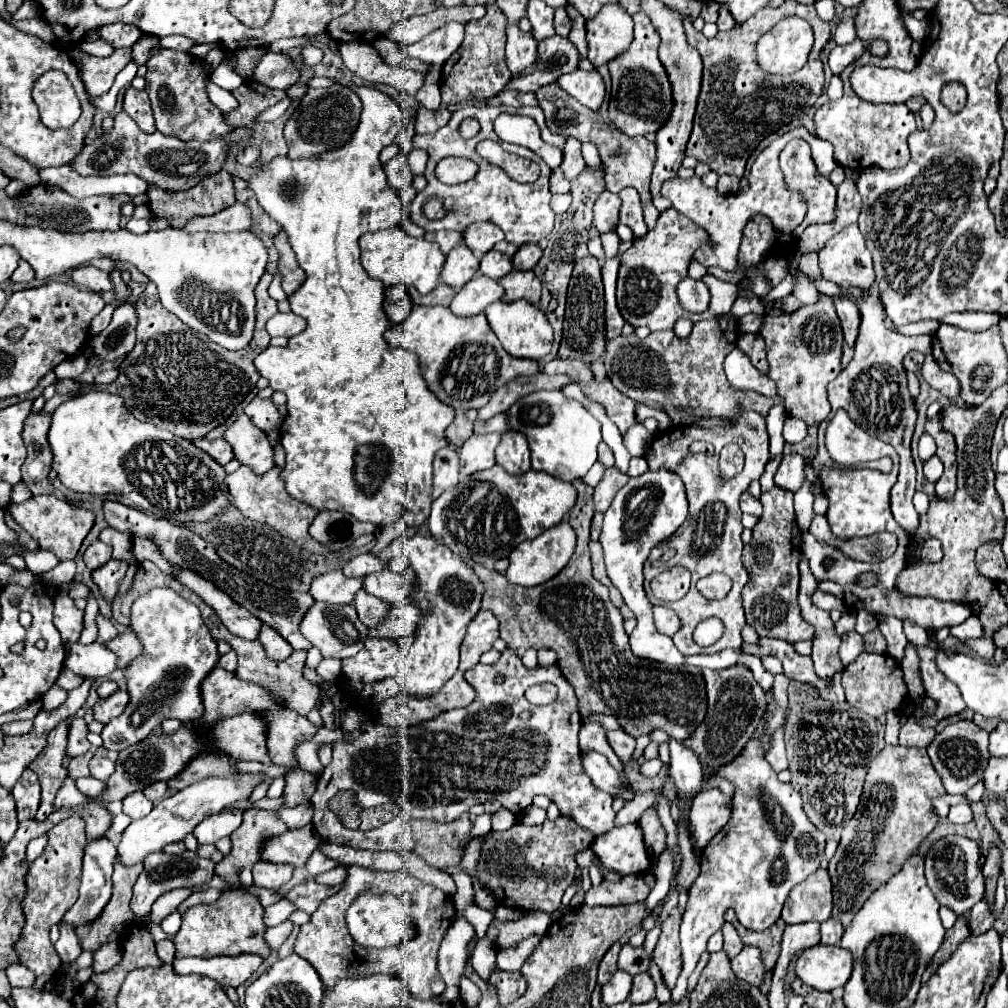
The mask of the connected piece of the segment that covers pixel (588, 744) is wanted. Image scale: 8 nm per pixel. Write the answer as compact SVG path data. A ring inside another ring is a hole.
M584 722L582 724L582 728L580 728L580 748L582 748L582 752L596 750L596 752L608 756L610 764L616 770L622 770L622 764L618 762L618 756L610 748L610 744L606 740L606 730L600 726L600 722Z

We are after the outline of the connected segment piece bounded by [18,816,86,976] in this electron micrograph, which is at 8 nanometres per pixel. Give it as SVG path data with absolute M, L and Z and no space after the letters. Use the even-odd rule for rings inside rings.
M70 816L48 832L46 850L42 852L40 858L36 858L30 864L30 870L26 876L28 892L24 898L26 926L22 930L22 938L18 940L18 954L22 954L22 964L30 968L36 976L58 972L60 962L58 962L58 954L54 954L54 946L48 938L48 932L54 924L62 920L62 916L78 900L84 846L86 846L84 822L78 816Z

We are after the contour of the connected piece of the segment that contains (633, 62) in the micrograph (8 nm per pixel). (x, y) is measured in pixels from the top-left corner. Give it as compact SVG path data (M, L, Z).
M636 12L634 20L634 40L624 54L616 56L608 62L612 76L612 96L610 96L610 120L618 130L628 136L642 136L648 132L656 132L662 122L670 116L670 82L666 78L666 70L658 58L658 32L654 30L650 18L644 12Z

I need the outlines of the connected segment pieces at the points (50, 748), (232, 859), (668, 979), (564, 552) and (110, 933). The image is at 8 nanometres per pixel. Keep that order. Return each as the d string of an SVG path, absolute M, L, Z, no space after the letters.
M66 722L58 724L48 734L46 748L28 766L32 772L38 774L40 784L42 784L42 802L40 802L40 810L36 814L38 822L46 820L48 814L54 812L54 798L68 776L68 772L64 768L64 756L66 756Z
M246 810L244 820L232 838L232 852L216 864L216 874L226 880L228 888L238 884L242 868L258 862L258 842L266 834L282 834L286 824L278 818L276 810Z
M676 906L668 914L668 918L662 922L662 934L660 934L654 954L652 954L652 958L654 958L652 962L658 966L668 990L674 988L674 984L682 972L682 956L680 956L680 946L678 946L680 922L682 922L682 916Z
M560 522L558 526L546 530L542 536L538 536L538 538L534 538L534 540L526 540L526 542L518 544L518 546L512 550L512 554L508 556L510 566L508 566L508 570L506 570L506 578L508 578L512 584L524 586L524 588L544 584L544 582L548 582L550 578L554 578L554 576L568 564L568 560L570 560L572 554L574 554L574 546L576 546L576 534L574 534L572 526L570 526L568 522Z
M114 864L114 874L112 874L112 898L100 912L92 924L78 926L78 936L82 942L84 950L96 952L102 944L118 940L122 930L132 922L134 914L130 910L130 898L132 898L132 886L136 878L142 872L142 864L138 866L118 866Z

